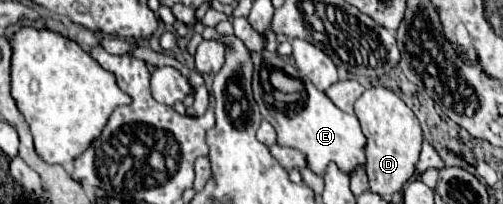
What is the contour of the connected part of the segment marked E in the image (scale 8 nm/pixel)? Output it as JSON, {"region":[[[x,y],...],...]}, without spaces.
{"region":[[[256,77],[254,79],[254,97],[260,105],[262,117],[276,129],[280,145],[296,147],[298,151],[302,151],[306,155],[308,167],[316,175],[324,175],[324,171],[328,167],[328,161],[334,161],[344,173],[352,173],[352,169],[358,163],[366,161],[366,155],[364,155],[366,139],[364,139],[364,133],[360,129],[360,123],[358,123],[356,115],[348,115],[348,113],[340,111],[326,97],[326,93],[312,87],[312,83],[308,83],[308,79],[302,79],[302,83],[306,87],[304,103],[302,105],[298,105],[298,103],[286,105],[286,103],[276,101],[272,95],[268,95],[262,81]]]}

